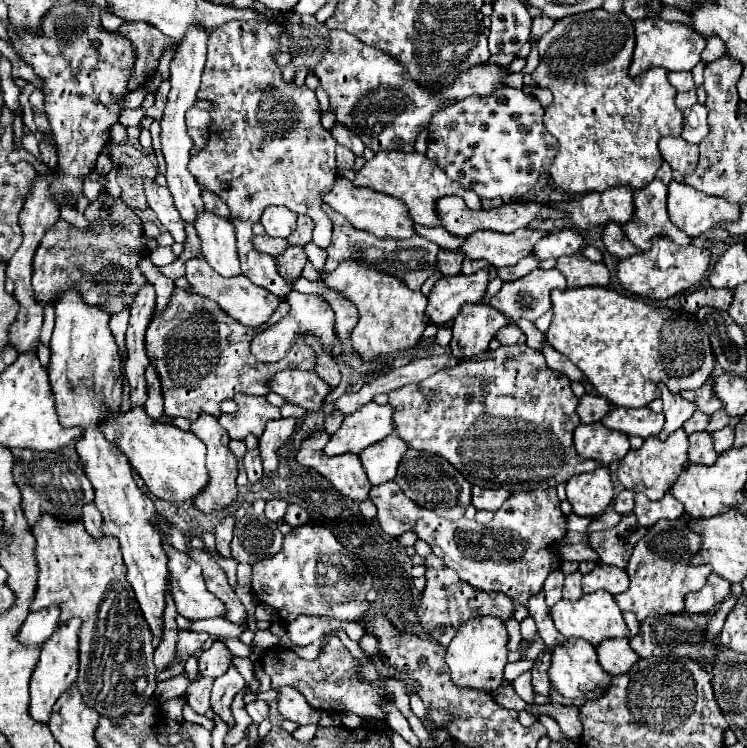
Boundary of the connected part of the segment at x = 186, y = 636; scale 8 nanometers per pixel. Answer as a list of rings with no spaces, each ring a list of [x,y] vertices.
[[[177,630],[177,652],[173,662],[169,664],[175,666],[177,662],[185,662],[197,648],[203,646],[203,642],[209,638],[209,634],[195,634],[195,632],[187,632],[187,630]]]

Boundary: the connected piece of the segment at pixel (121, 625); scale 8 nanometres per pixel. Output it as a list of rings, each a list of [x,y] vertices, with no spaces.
[[[41,514],[33,526],[33,534],[37,538],[39,580],[31,610],[59,604],[59,622],[73,616],[83,620],[79,632],[77,686],[85,704],[109,718],[123,716],[125,712],[141,712],[145,700],[149,700],[157,686],[157,668],[153,664],[155,648],[153,634],[125,580],[119,542],[113,536],[93,538],[81,520],[61,520],[53,514]]]

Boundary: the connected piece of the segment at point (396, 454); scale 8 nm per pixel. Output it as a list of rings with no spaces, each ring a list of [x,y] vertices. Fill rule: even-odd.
[[[395,432],[393,436],[387,436],[385,440],[379,440],[377,444],[365,448],[365,452],[361,452],[359,458],[367,472],[369,482],[377,486],[387,480],[393,480],[405,452],[407,452],[405,442]]]

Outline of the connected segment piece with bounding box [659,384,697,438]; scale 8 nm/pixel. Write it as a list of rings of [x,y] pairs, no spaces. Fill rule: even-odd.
[[[659,384],[661,388],[661,400],[663,400],[663,414],[665,414],[665,426],[661,430],[661,438],[667,438],[675,430],[679,430],[697,410],[697,406],[689,400],[685,400],[681,394],[669,392],[665,384]]]

